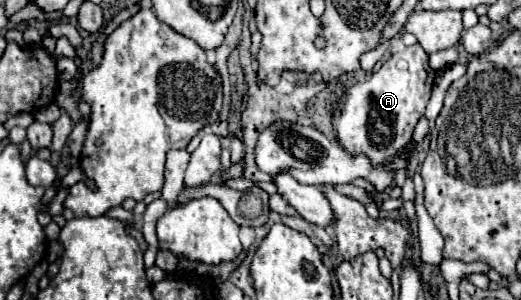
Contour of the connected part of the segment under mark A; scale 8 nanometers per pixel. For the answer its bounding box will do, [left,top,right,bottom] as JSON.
[334,45,436,165]

